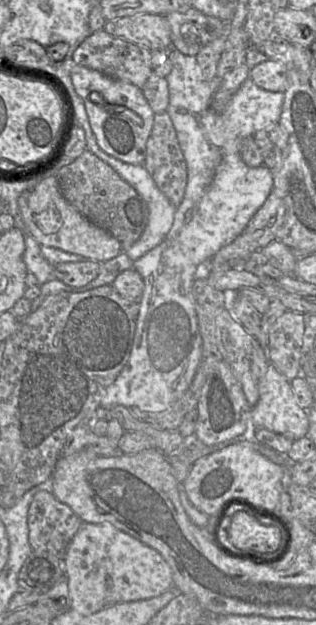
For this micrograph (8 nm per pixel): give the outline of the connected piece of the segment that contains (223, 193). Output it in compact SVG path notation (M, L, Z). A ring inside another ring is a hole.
M176 49L171 55L171 64L172 70L165 77L169 89L166 113L174 125L186 160L187 186L182 202L176 207L172 228L165 239L144 256L133 261L132 269L135 269L144 281L133 349L127 364L105 391L101 400L103 407L136 406L143 411L162 412L190 387L203 360L203 341L193 296L194 281L197 278L206 279L211 272L207 269L207 264L222 247L230 244L243 232L251 218L267 200L274 186L273 175L269 168L249 167L242 161L240 144L244 138L278 123L284 93L264 90L248 78L226 108L216 112L211 107L211 99L220 85L221 78L205 80L196 57L184 55Z

